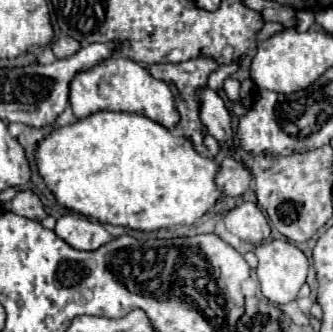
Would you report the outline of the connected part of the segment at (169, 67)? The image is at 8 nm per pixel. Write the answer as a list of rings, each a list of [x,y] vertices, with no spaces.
[[[197,57],[197,59],[189,59],[189,61],[183,61],[183,63],[157,63],[157,65],[151,65],[149,67],[149,73],[159,79],[159,81],[165,81],[171,91],[173,91],[173,97],[175,97],[175,107],[181,115],[179,123],[177,123],[177,133],[191,139],[195,149],[199,149],[201,153],[205,153],[205,143],[203,143],[203,131],[201,131],[201,119],[199,119],[199,103],[197,103],[197,89],[205,87],[205,81],[209,77],[211,71],[215,71],[219,65],[213,61],[213,59],[207,59],[207,57]]]

